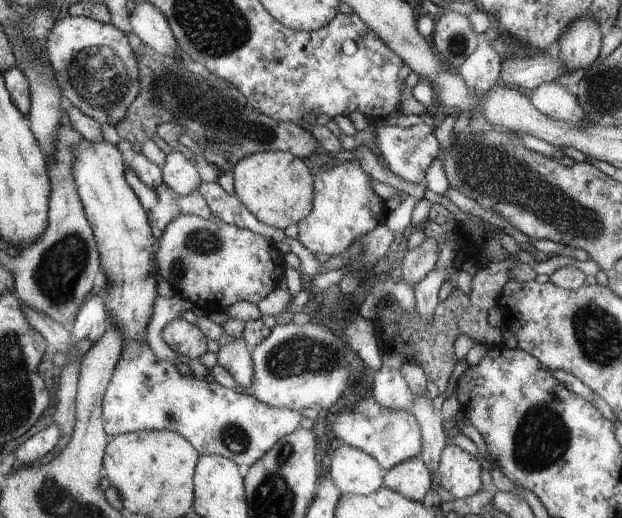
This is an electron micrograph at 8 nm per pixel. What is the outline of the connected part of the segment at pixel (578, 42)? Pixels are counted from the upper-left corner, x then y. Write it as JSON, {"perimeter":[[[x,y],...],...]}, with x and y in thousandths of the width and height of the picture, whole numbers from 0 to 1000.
{"perimeter":[[[957,35],[924,39],[899,77],[899,116],[912,131],[908,143],[928,135],[947,135],[963,110],[968,71],[963,42]]]}

